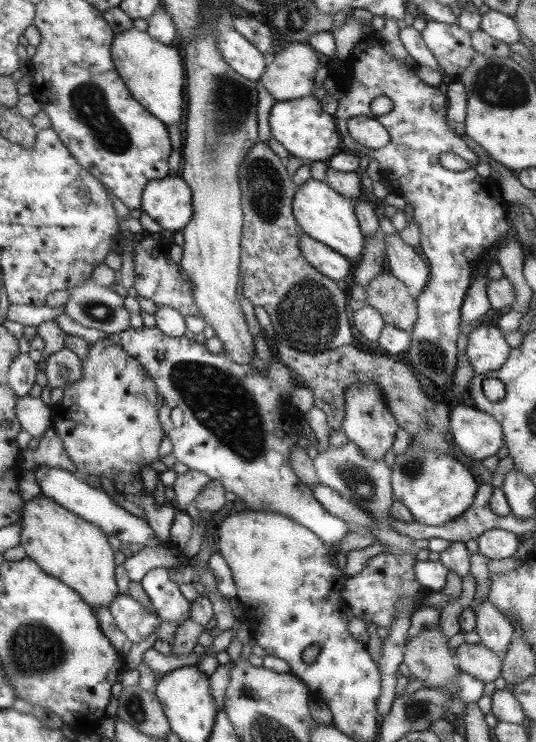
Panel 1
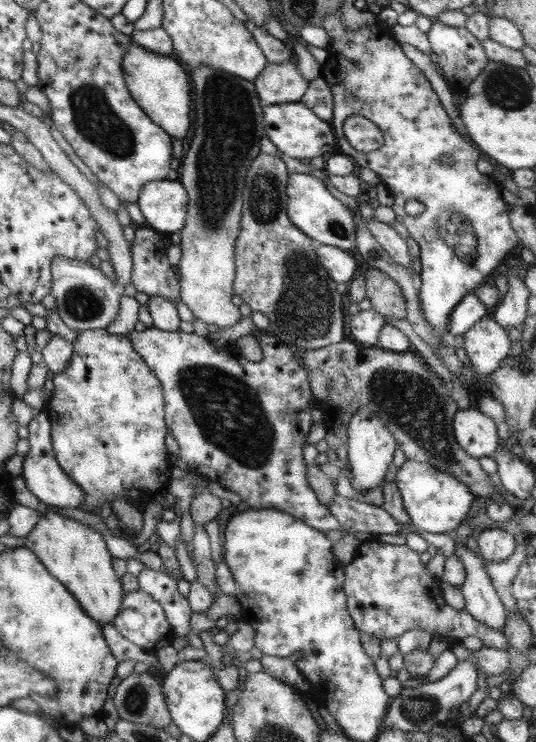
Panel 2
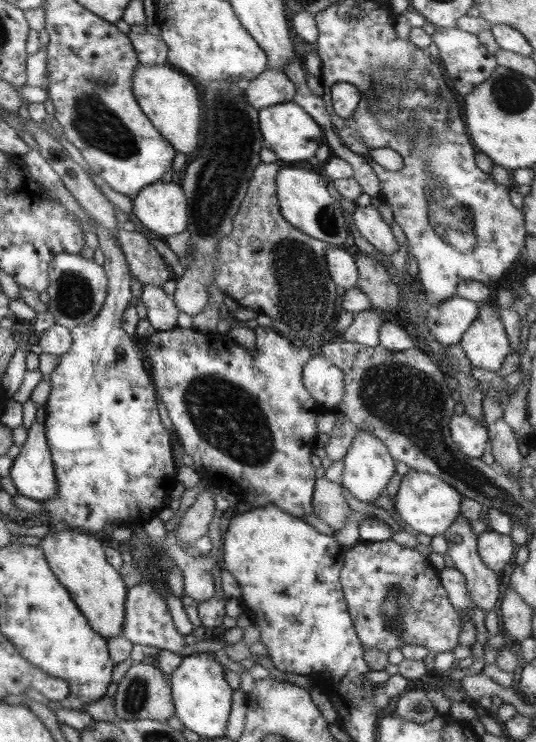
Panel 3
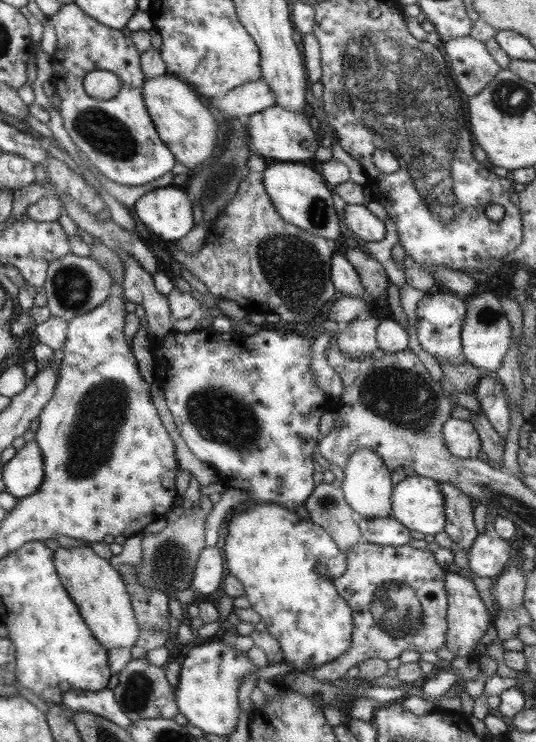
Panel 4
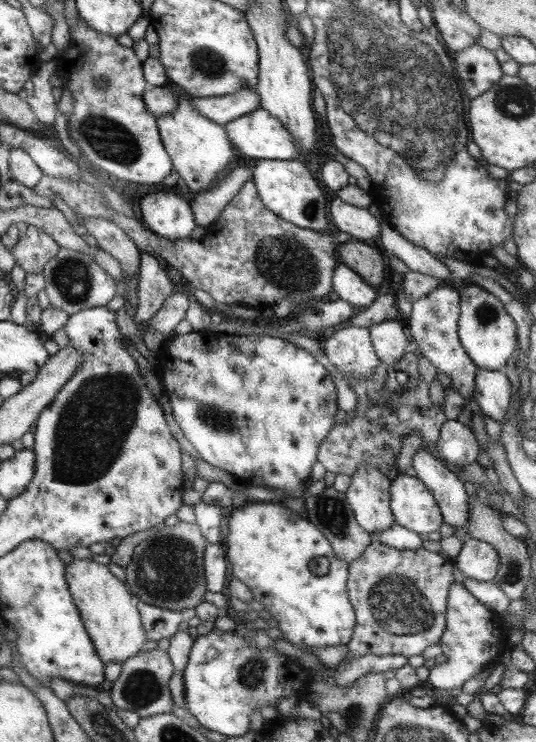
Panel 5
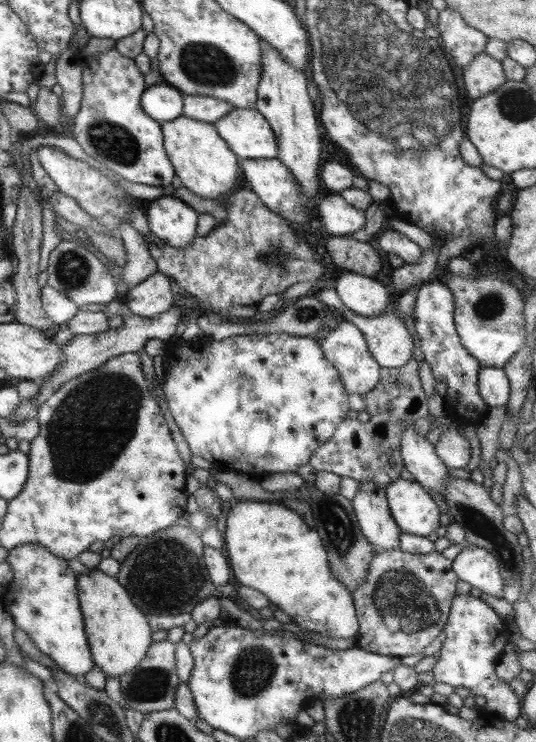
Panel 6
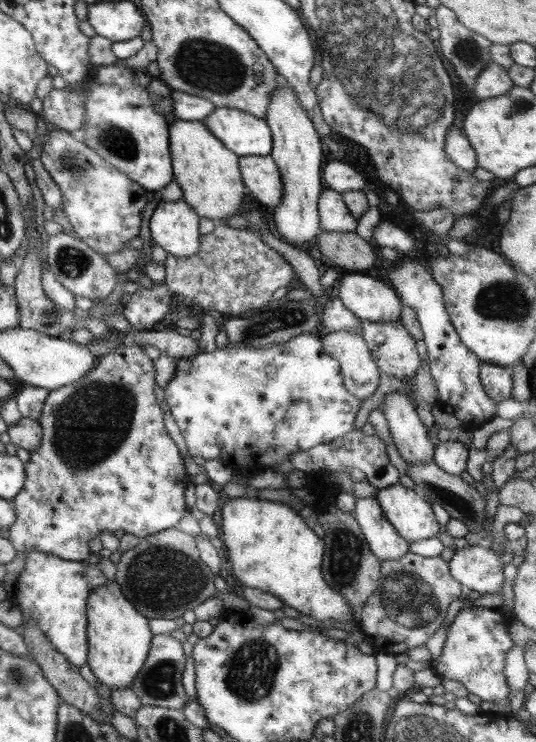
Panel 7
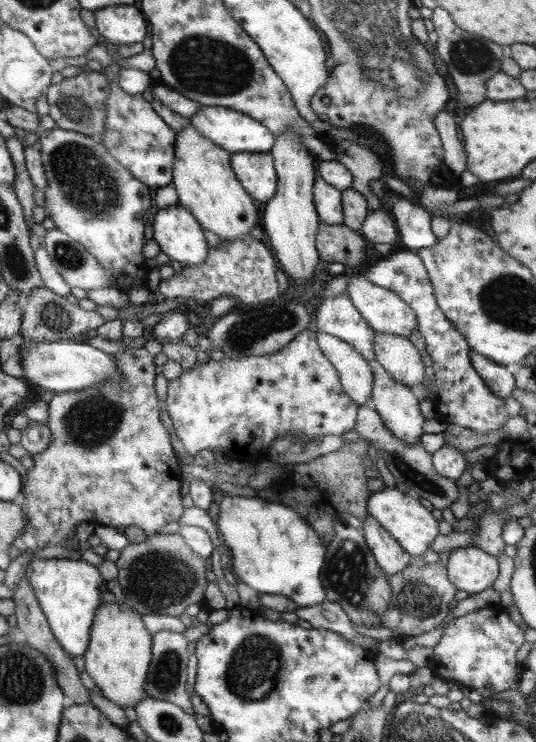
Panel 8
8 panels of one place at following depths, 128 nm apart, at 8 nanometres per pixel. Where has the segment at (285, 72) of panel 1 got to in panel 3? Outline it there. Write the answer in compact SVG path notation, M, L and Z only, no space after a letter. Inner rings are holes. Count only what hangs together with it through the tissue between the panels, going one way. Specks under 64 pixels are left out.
M266 68L259 76L243 84L244 101L255 110L292 100L293 83L282 72Z

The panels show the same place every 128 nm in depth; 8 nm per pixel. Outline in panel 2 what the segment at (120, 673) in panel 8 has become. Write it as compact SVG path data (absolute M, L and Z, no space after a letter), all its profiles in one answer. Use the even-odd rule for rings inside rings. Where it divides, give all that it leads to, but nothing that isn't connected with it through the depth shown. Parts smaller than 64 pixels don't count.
M42 508L40 519L25 537L23 546L33 552L47 572L75 597L83 612L99 623L100 627L112 624L119 614L125 591L120 578L113 572L112 557L99 533L77 523L73 518Z

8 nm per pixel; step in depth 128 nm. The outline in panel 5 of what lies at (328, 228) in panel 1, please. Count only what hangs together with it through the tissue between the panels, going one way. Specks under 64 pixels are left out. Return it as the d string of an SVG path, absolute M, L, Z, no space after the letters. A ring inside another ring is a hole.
M255 160L251 164L251 180L254 182L259 200L281 220L299 228L321 232L326 227L325 208L327 202L319 184L309 175L303 162L298 160Z

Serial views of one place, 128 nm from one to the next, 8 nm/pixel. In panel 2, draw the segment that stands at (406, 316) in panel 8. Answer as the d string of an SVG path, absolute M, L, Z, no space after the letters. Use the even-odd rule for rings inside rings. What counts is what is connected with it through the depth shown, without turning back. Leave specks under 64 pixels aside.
M319 244L314 253L319 264L340 288L353 280L359 272L355 260L340 248Z

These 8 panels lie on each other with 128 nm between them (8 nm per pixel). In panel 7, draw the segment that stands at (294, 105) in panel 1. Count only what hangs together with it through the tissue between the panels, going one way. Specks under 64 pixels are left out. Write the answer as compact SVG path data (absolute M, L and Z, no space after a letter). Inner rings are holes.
M213 107L202 123L219 143L238 157L270 153L272 139L264 119L236 108Z

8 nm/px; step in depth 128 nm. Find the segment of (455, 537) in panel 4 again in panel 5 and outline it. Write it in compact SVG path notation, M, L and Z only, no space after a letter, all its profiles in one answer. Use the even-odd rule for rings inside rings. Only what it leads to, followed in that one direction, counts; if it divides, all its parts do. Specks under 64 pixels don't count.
M417 449L412 454L411 467L415 477L431 492L442 514L442 522L466 532L468 517L468 496L463 489L462 480L447 470L445 463L433 457L425 449Z

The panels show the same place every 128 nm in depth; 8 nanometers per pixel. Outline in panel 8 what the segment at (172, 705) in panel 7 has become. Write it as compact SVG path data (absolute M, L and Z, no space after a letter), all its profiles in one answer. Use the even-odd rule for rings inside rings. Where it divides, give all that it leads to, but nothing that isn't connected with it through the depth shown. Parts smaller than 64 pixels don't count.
M160 630L152 634L152 655L149 668L147 668L148 675L146 676L145 692L147 697L175 704L175 706L193 717L194 710L189 695L185 690L185 668L187 668L189 657L187 649L185 649L187 642L183 633L170 630Z

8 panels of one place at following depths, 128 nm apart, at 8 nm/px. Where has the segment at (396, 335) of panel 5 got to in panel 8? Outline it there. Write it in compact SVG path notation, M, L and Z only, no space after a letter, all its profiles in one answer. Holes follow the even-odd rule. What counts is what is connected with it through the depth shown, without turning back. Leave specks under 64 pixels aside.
M374 333L373 354L375 362L395 382L409 389L423 383L424 366L417 348L408 339L386 333Z

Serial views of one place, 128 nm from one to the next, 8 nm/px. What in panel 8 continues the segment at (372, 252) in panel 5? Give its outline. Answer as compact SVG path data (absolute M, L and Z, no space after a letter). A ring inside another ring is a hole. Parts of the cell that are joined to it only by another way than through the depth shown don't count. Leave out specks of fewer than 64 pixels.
M319 222L315 235L315 248L321 260L327 263L340 262L344 266L357 266L366 262L365 239L359 232L341 224Z

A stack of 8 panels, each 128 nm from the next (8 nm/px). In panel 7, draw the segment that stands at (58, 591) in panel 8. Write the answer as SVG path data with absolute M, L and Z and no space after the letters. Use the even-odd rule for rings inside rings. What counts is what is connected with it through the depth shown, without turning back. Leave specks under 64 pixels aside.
M27 552L17 579L17 598L13 598L22 620L31 620L31 624L46 635L54 650L77 668L85 664L87 658L85 612L90 588L83 577L85 567L84 562L61 560L42 552Z

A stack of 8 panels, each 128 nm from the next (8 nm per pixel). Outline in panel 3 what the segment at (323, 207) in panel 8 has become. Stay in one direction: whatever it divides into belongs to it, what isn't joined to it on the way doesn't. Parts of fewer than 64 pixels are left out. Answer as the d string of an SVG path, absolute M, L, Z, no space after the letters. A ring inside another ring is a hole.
M354 205L352 212L353 224L361 238L365 238L375 250L389 258L399 247L391 233L389 225L381 219L381 215L372 205Z

